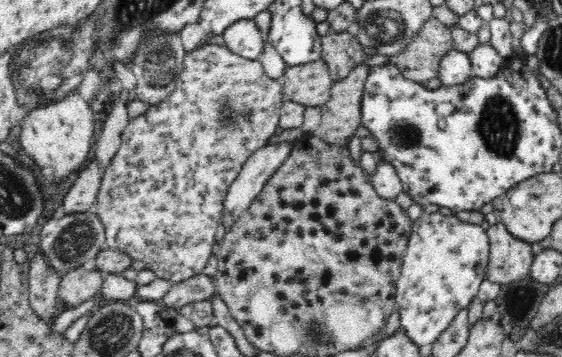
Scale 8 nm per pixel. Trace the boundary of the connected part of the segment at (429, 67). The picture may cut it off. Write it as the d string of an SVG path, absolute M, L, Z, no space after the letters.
M435 17L425 23L412 42L390 61L406 79L424 84L438 77L439 65L445 53L454 47L451 29Z

